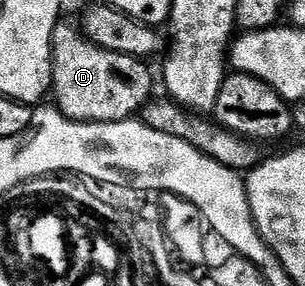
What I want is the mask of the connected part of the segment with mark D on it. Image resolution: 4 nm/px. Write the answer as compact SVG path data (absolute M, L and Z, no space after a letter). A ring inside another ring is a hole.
M59 21L54 30L54 81L52 84L52 99L56 104L59 111L68 119L75 119L77 123L123 123L125 119L133 119L145 108L146 104L151 102L154 91L154 79L150 76L150 71L145 67L141 58L133 55L121 55L115 51L109 51L104 49L100 45L96 45L90 39L86 38L85 34L81 30L78 31L72 24L66 23L66 21Z

